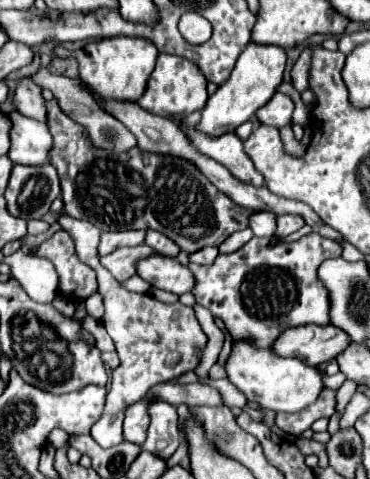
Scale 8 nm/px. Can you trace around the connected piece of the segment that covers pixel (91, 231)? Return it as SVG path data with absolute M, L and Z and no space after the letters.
M62 214L58 218L58 224L76 240L78 258L84 264L88 264L92 270L96 270L98 292L104 296L104 306L106 306L102 324L112 336L116 352L120 356L120 366L112 372L112 386L106 394L104 414L90 430L90 436L96 440L96 444L100 444L102 448L112 448L122 442L124 410L132 402L142 400L154 384L174 380L184 372L192 372L202 358L208 336L202 332L200 322L190 306L184 306L180 302L164 304L150 294L136 294L124 290L112 278L112 274L100 264L100 256L96 250L100 240L100 230L92 226L92 222L76 220L70 218L68 214Z

